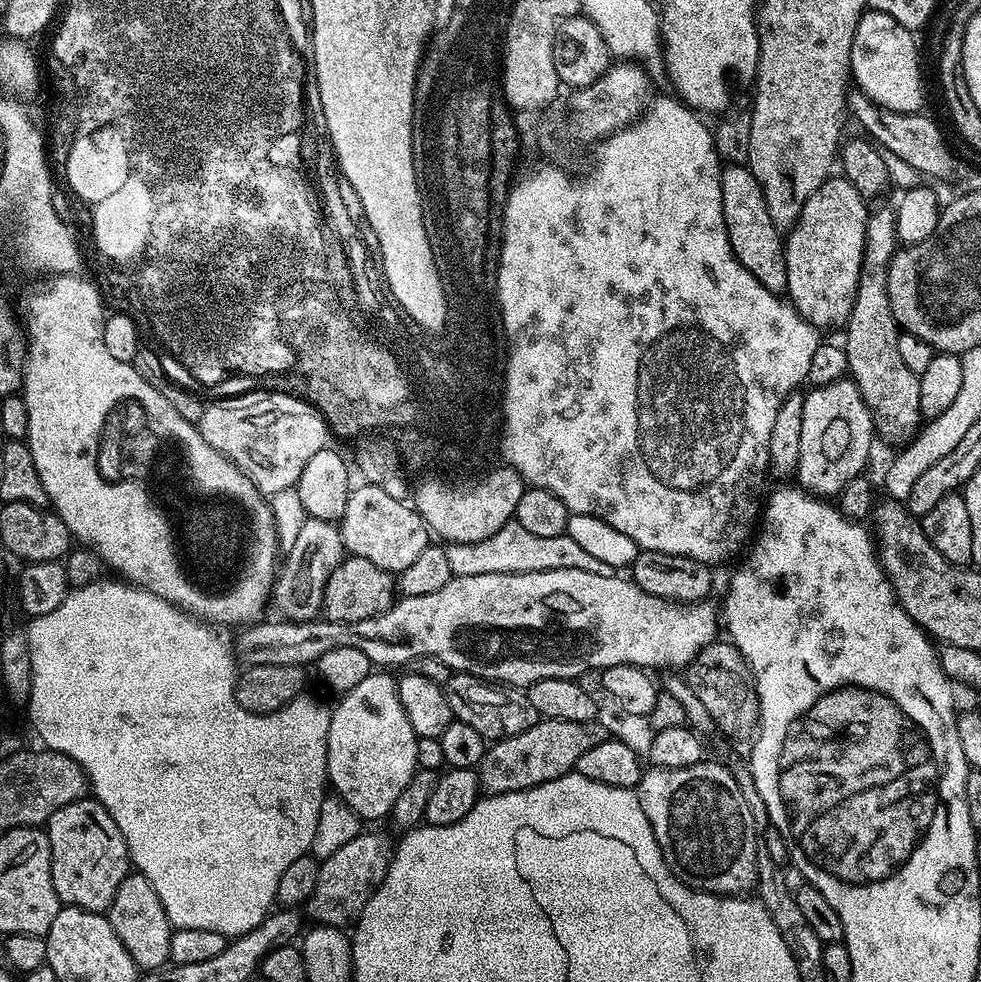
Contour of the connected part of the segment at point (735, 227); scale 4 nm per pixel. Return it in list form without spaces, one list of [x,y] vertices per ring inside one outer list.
[[[728,164],[721,171],[722,182],[722,214],[726,222],[726,234],[730,238],[730,246],[734,250],[736,260],[766,290],[777,294],[787,293],[786,258],[784,257],[784,240],[781,229],[774,226],[770,218],[770,210],[766,210],[766,198],[762,194],[762,186],[758,186],[758,178],[743,164]]]

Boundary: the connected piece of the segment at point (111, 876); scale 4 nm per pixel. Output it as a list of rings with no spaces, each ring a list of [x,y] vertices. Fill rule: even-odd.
[[[81,798],[56,810],[47,820],[52,881],[61,905],[107,913],[118,886],[129,875],[130,861],[122,830],[94,798]]]

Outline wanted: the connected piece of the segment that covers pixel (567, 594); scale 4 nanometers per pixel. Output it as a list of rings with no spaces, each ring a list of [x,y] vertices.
[[[472,570],[469,576],[453,575],[442,590],[434,590],[434,594],[418,594],[417,596],[401,595],[393,603],[392,607],[377,616],[362,618],[358,622],[346,622],[345,620],[329,620],[327,618],[313,618],[299,622],[287,622],[288,624],[258,624],[253,623],[241,636],[234,640],[234,651],[245,665],[255,664],[299,664],[303,666],[315,665],[316,661],[326,654],[326,650],[338,650],[342,646],[350,646],[354,650],[362,650],[366,658],[370,658],[373,666],[392,666],[388,664],[411,665],[412,661],[420,656],[433,656],[456,672],[468,672],[472,676],[481,676],[484,680],[491,680],[509,686],[515,686],[521,690],[527,689],[529,684],[538,682],[542,678],[566,678],[567,680],[578,678],[586,670],[591,668],[605,669],[619,664],[633,664],[645,670],[657,670],[656,668],[668,668],[664,670],[684,670],[692,663],[707,644],[717,639],[716,624],[718,628],[718,608],[712,602],[697,602],[695,604],[677,604],[675,600],[663,600],[657,596],[646,594],[636,585],[635,580],[625,578],[623,575],[590,574],[586,570],[546,570],[545,572],[507,572],[506,574],[482,574],[478,570]]]

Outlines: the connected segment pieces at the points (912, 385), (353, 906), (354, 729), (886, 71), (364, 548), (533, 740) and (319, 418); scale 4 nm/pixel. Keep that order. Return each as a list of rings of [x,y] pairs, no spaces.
[[[891,207],[875,208],[868,213],[864,235],[864,257],[860,271],[860,285],[854,294],[854,306],[843,329],[842,346],[846,350],[848,371],[858,390],[872,411],[872,426],[877,437],[895,446],[903,445],[916,436],[922,424],[920,414],[920,377],[900,353],[901,329],[890,310],[886,294],[886,274],[896,253],[896,213]]]
[[[364,830],[359,836],[351,838],[346,846],[339,847],[334,854],[321,859],[317,870],[317,885],[306,901],[307,919],[312,919],[320,926],[351,925],[371,898],[372,891],[383,882],[393,851],[394,840],[386,833]]]
[[[388,670],[369,672],[354,690],[343,693],[332,708],[328,735],[328,783],[361,821],[376,820],[391,813],[406,782],[417,772],[417,734],[402,710],[398,680]]]
[[[865,11],[858,22],[858,30],[854,30],[854,42],[852,43],[850,76],[855,87],[865,92],[882,108],[889,108],[895,112],[920,112],[924,104],[924,84],[920,81],[920,56],[916,53],[916,39],[913,32],[906,30],[898,22],[894,22],[890,14]]]
[[[367,482],[353,487],[348,494],[344,513],[340,515],[338,527],[348,556],[366,558],[382,570],[399,574],[418,559],[422,550],[430,547],[430,531],[423,518],[406,499],[399,500],[388,493],[389,489]]]
[[[542,718],[537,724],[530,726],[530,730],[522,730],[522,734],[495,741],[485,751],[478,765],[480,787],[487,795],[497,796],[550,782],[573,771],[578,758],[582,758],[586,750],[598,746],[598,742],[604,739],[606,732],[600,722],[562,722]]]
[[[283,390],[244,392],[241,396],[228,396],[225,400],[214,401],[213,404],[205,403],[198,427],[202,438],[206,438],[206,442],[210,442],[214,450],[227,456],[236,467],[247,469],[248,463],[256,464],[250,468],[252,483],[257,492],[268,498],[278,494],[280,490],[295,488],[306,462],[314,454],[318,454],[318,450],[327,448],[330,444],[330,429],[323,414],[307,400]]]

